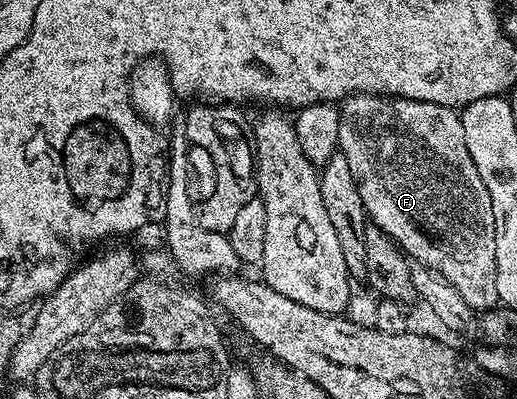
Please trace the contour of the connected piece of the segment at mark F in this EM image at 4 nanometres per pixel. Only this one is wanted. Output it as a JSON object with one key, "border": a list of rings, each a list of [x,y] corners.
{"border":[[[355,93],[352,97],[344,98],[339,106],[340,122],[338,123],[338,152],[346,159],[346,163],[350,163],[350,175],[354,175],[354,183],[358,183],[358,195],[362,195],[362,203],[364,210],[368,213],[371,224],[377,225],[383,230],[384,234],[392,238],[401,250],[415,264],[424,265],[427,269],[433,269],[438,275],[442,275],[442,279],[446,283],[450,283],[454,287],[454,291],[458,291],[458,295],[462,295],[462,299],[466,299],[466,303],[474,311],[491,311],[500,305],[500,296],[498,295],[498,287],[496,286],[496,260],[494,259],[494,247],[496,246],[496,232],[494,231],[494,207],[490,199],[490,191],[486,191],[486,183],[482,183],[482,175],[478,175],[478,167],[474,167],[474,159],[470,159],[470,151],[466,151],[466,134],[462,132],[462,123],[460,122],[459,112],[455,108],[439,105],[438,103],[430,103],[429,101],[415,101],[414,99],[406,99],[405,97],[386,97],[374,93]]]}

